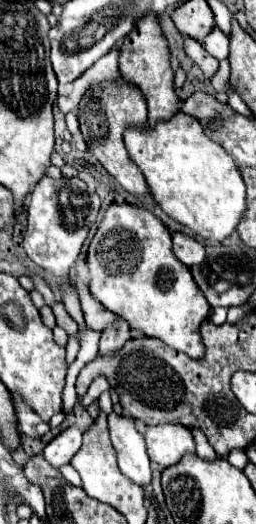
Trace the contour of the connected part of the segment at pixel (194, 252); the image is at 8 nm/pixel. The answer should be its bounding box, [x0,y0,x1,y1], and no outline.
[173,233,205,267]

